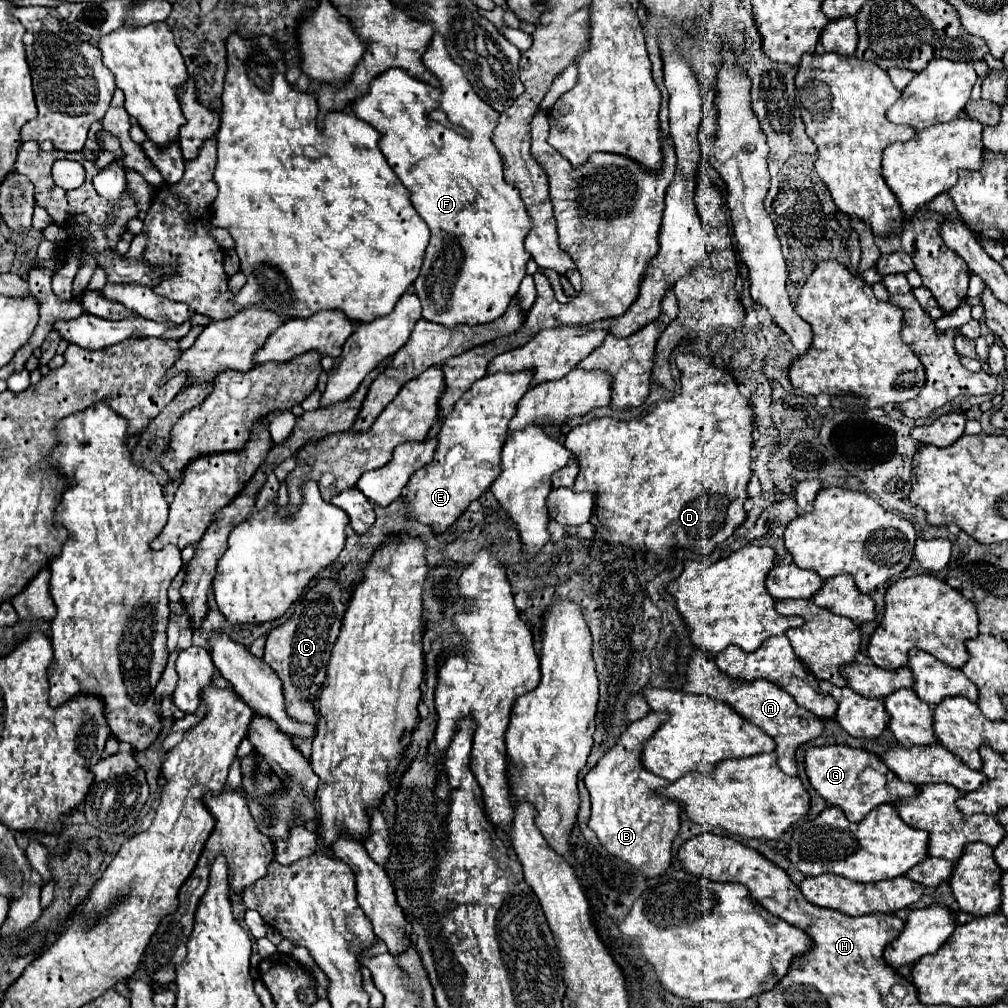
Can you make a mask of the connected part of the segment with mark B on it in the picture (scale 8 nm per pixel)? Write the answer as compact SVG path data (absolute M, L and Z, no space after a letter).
M651 711L647 717L631 723L617 745L609 749L597 767L585 775L585 787L591 795L589 829L597 835L609 855L643 871L645 877L657 877L671 867L671 843L679 833L681 805L657 795L655 791L669 783L641 765L643 741L651 737L665 719L667 715Z

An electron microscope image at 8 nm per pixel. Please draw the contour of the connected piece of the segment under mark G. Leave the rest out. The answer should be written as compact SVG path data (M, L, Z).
M845 745L807 747L805 773L811 781L811 787L827 801L827 805L841 807L849 821L861 821L873 807L917 793L917 785L905 783L893 775L893 771L889 771L885 763L877 759L877 755Z

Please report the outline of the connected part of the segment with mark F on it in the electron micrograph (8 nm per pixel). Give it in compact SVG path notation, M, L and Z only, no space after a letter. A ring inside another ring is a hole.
M439 33L433 35L433 41L423 55L423 65L437 77L437 87L411 77L399 67L393 67L391 77L373 79L369 91L357 97L351 103L351 109L359 119L369 121L383 135L379 147L387 157L391 169L411 191L411 203L431 231L423 267L413 285L423 303L421 317L445 325L479 325L501 317L509 301L519 291L519 283L525 277L525 265L531 259L531 255L523 247L523 239L529 233L529 215L521 203L521 197L517 195L517 189L503 181L501 157L491 143L491 133L497 125L499 113L475 93L463 69L451 59L445 39L441 39ZM437 109L445 111L447 119L455 127L465 129L469 137L461 135L457 129L443 127L441 123L433 121L429 113Z

